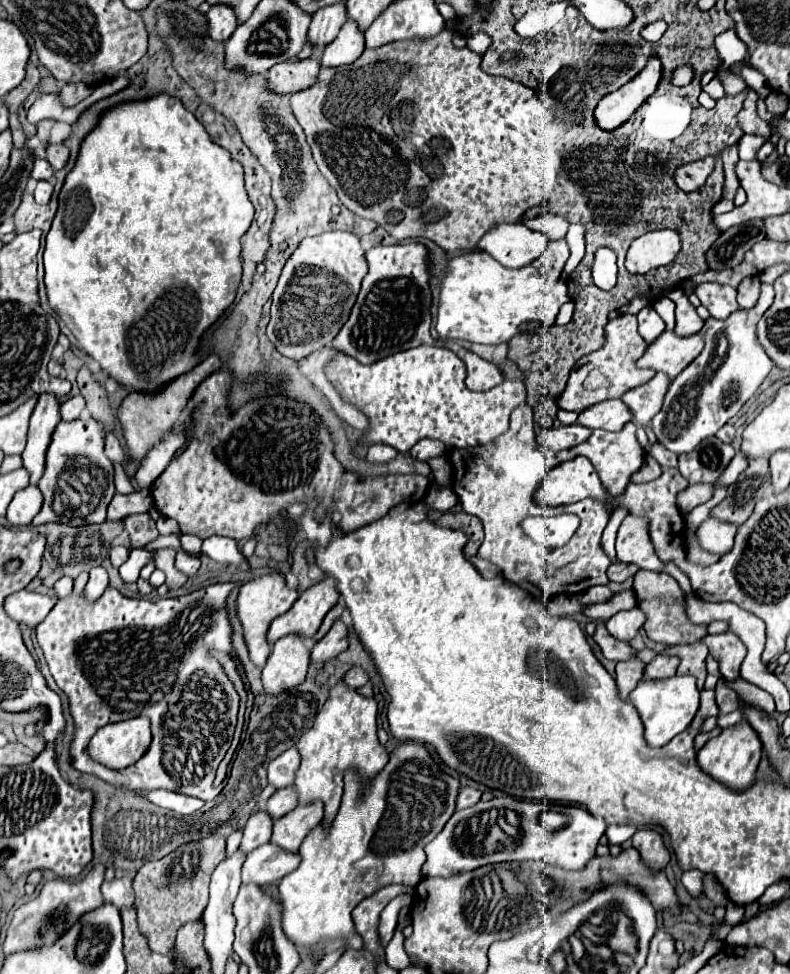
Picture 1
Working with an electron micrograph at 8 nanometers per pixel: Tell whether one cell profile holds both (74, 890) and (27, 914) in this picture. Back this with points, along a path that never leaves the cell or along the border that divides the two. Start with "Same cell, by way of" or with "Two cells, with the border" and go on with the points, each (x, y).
Same cell, by way of (69, 895)

